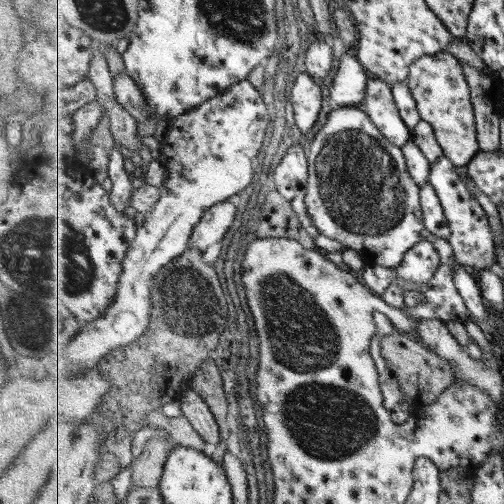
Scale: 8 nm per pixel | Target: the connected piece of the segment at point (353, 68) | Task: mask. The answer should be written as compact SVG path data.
M345 53L339 61L338 71L330 86L331 103L335 107L359 105L364 108L367 81L372 75L356 56Z

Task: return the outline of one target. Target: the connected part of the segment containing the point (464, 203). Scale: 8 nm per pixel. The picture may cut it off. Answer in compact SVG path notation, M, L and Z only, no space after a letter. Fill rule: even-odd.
M422 120L413 130L413 142L425 153L431 163L430 183L434 186L441 204L444 206L445 216L450 222L451 236L448 240L453 247L454 257L459 264L466 266L477 273L484 268L493 268L498 271L498 244L496 234L490 223L490 216L482 204L472 197L468 186L463 182L459 167L444 153L439 145L433 125Z

